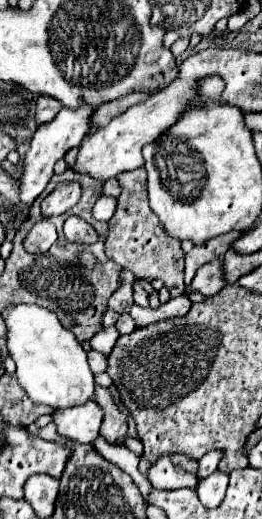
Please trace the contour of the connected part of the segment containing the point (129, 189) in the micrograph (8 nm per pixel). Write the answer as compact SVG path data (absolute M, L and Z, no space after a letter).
M143 167L117 175L121 195L117 199L117 211L109 221L109 235L105 241L105 253L123 269L129 269L137 279L161 279L171 297L185 293L183 283L183 249L177 239L169 237L159 223L157 215L147 203L147 173Z

